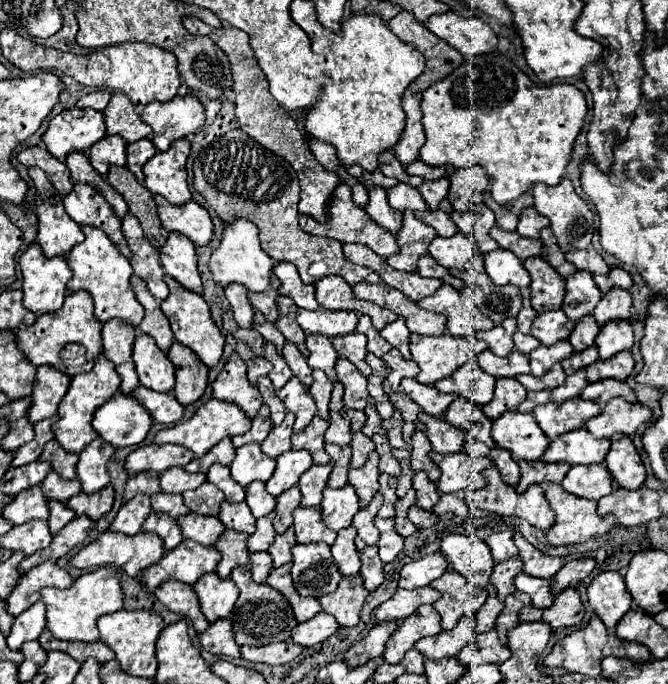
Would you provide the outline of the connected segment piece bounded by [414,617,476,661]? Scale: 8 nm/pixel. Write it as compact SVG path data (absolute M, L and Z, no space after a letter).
M460 617L460 621L454 625L454 629L442 631L432 637L424 637L414 647L426 659L432 659L432 661L438 661L444 657L454 657L454 655L458 655L458 651L462 647L466 647L472 641L472 635L476 635L474 627L476 627L474 617Z

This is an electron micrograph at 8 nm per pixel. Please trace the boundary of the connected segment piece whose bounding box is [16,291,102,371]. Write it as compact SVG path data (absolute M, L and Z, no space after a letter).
M86 291L68 293L64 305L58 311L40 315L34 325L20 325L16 333L20 349L34 365L52 365L60 371L66 371L66 365L60 357L60 351L66 343L86 345L86 363L80 367L80 371L90 371L94 365L94 357L102 351L102 323L94 319L94 301Z

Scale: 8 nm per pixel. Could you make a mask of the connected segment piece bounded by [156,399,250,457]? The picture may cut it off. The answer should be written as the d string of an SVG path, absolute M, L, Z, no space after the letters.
M210 399L206 401L204 405L200 405L194 413L192 419L188 421L182 421L180 425L174 425L174 427L168 427L164 431L160 431L156 435L156 443L162 445L162 443L176 443L176 445L184 445L188 447L190 451L194 451L196 457L202 457L204 453L208 453L220 439L224 437L234 437L234 435L242 435L246 433L250 427L250 419L246 417L246 413L236 405L236 403L230 403L230 401L220 401L220 399Z

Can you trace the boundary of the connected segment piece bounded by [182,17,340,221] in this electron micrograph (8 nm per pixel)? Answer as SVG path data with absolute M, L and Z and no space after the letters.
M184 17L182 23L192 35L208 35L226 53L226 57L232 65L232 91L236 93L236 119L240 123L240 129L244 133L248 133L252 139L256 139L262 147L266 147L272 153L284 157L292 165L292 169L298 175L298 183L300 183L298 211L312 217L312 219L316 219L316 221L326 219L328 201L332 197L332 191L340 183L340 179L338 179L336 173L326 171L316 161L316 157L308 149L306 137L300 133L296 121L270 95L268 79L258 67L258 61L256 61L256 57L252 53L252 47L248 43L248 35L244 31L236 29L236 27L218 27L218 29L214 29L210 25L206 25L204 21L200 21L198 17Z

